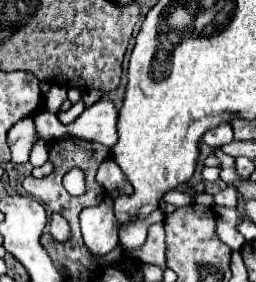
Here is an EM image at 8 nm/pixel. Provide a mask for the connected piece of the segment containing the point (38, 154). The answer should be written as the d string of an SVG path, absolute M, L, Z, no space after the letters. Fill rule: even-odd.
M38 140L31 150L29 162L32 166L40 167L47 160L49 156L49 143L45 140Z

